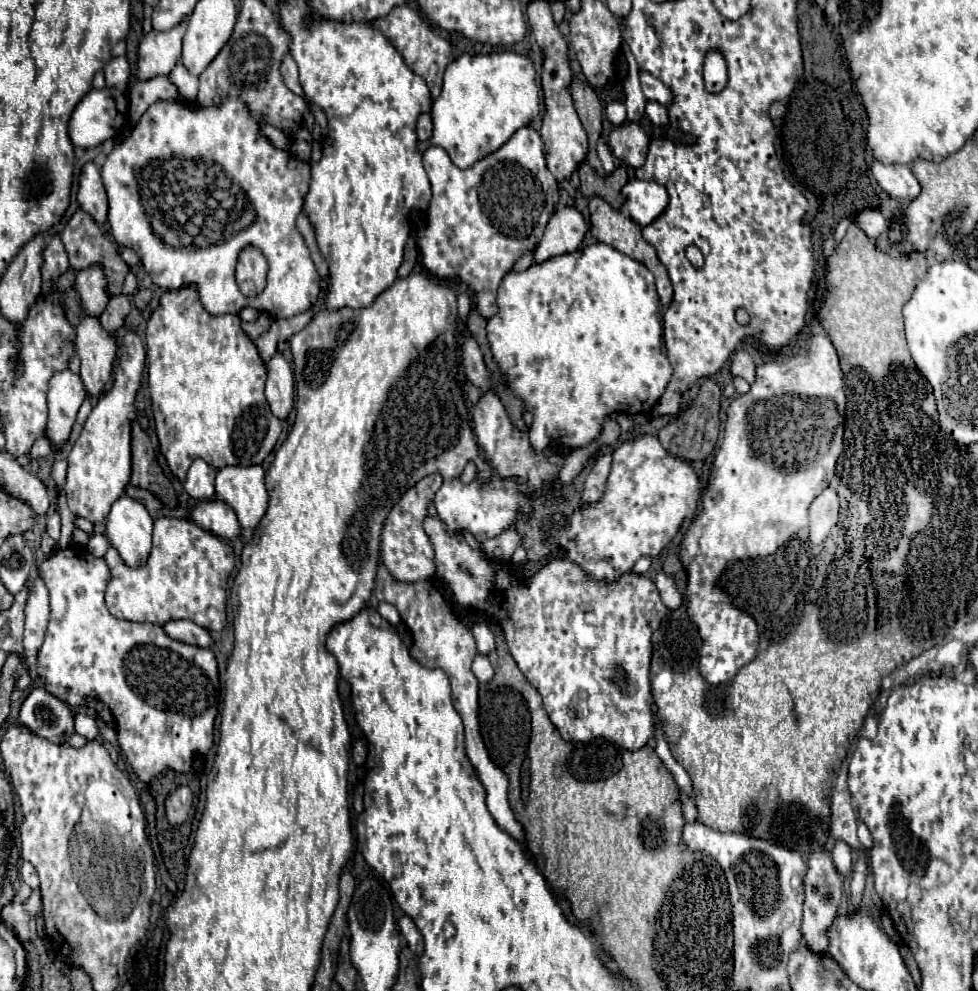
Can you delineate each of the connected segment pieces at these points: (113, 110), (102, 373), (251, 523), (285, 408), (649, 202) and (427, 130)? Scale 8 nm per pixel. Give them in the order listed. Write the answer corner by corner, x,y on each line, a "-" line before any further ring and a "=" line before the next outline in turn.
92,88
74,108
70,124
68,124
68,134
74,146
80,148
94,148
102,142
106,142
108,138
114,138
116,132
126,124
126,114
128,114
128,98
124,92
120,90
96,90
=
84,318
76,332
76,352
82,360
80,378
90,400
96,402
110,380
116,342
112,334
100,326
98,318
=
226,466
218,470
216,500
234,510
242,530
254,530
268,502
262,466
=
276,352
272,360
266,362
266,370
266,400
270,404
270,410
278,418
286,418
294,402
294,376
290,370
290,362
282,352
=
632,180
622,188
622,194
630,218
640,226
656,220
668,208
670,200
666,188
654,180
=
424,114
424,116
418,118
416,132
418,132
418,138
420,138
420,140
428,140
428,138
432,136
432,120
430,120
428,114

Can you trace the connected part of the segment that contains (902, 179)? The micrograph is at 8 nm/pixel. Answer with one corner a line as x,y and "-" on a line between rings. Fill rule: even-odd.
880,162
872,164
872,174
892,198
914,200
920,194
920,182
916,180
910,166
884,166

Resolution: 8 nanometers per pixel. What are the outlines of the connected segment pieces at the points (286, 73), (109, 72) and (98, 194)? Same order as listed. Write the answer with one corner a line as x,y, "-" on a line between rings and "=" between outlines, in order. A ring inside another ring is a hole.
291,55
285,56
282,61
280,71
285,85
298,96
304,96
304,91
301,87
298,75
298,67
=
126,56
112,58
112,62
104,68
104,74
106,74
106,86
108,88
126,90
128,78
130,78
130,64
128,64
=
92,162
84,164
80,172
80,184
78,184
78,202
80,208
90,214
98,224
106,222
108,216
108,198
106,190
100,178
100,168

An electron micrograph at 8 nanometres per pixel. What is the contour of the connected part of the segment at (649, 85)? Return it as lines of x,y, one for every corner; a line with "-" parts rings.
640,72
640,84
642,84
642,92
650,102
658,102
662,106
670,106
674,100
672,90
668,90
668,86
664,86
658,78
652,78
650,74

